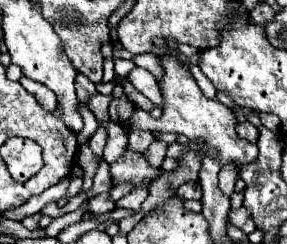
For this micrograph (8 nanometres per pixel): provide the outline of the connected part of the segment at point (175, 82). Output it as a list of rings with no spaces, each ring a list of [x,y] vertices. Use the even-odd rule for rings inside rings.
[[[161,56],[161,64],[165,68],[163,78],[159,80],[159,88],[163,94],[163,116],[161,120],[151,118],[149,114],[133,114],[127,122],[123,122],[123,130],[125,134],[133,132],[133,130],[157,130],[157,132],[177,132],[177,134],[185,134],[191,142],[203,142],[203,146],[197,150],[203,156],[213,156],[221,166],[227,164],[235,164],[237,170],[241,170],[243,166],[251,164],[253,160],[257,160],[257,146],[241,140],[235,132],[235,114],[223,106],[217,100],[209,100],[199,86],[195,84],[189,68],[185,64],[181,64],[179,60],[173,58],[165,58]]]

